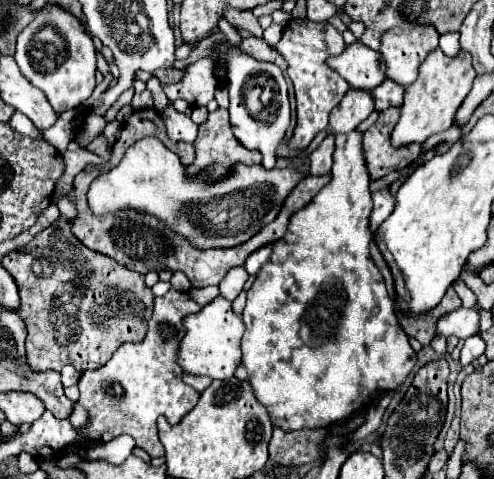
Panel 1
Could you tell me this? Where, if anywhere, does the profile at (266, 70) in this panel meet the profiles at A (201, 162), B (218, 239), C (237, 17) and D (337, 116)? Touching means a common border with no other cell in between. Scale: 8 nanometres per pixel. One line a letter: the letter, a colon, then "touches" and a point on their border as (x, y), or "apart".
A: touches (240, 141)
B: touches (267, 167)
C: touches (229, 22)
D: apart

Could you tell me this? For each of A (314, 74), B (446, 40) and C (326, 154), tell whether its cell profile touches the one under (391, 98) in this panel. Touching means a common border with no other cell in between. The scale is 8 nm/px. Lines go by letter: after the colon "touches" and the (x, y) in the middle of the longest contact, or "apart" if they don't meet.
A: apart
B: apart
C: apart

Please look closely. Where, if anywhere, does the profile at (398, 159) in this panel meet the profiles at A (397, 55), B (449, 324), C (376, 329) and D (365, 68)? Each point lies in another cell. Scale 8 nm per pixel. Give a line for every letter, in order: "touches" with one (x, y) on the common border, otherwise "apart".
A: apart
B: apart
C: touches (365, 158)
D: apart

